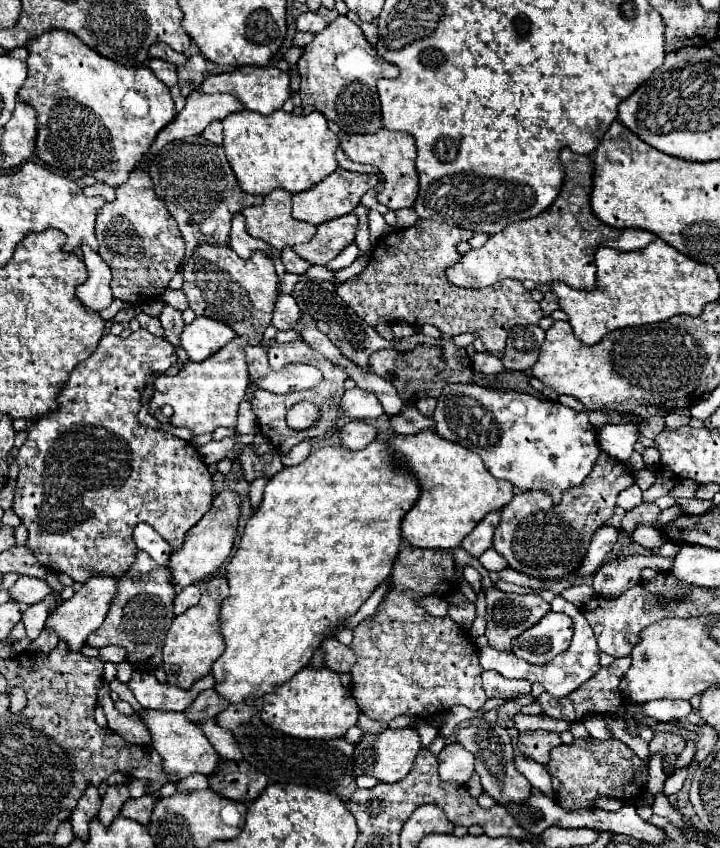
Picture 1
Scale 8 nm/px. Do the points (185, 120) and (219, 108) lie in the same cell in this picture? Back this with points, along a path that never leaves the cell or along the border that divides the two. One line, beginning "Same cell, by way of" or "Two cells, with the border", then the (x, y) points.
Same cell, by way of (200, 111)

